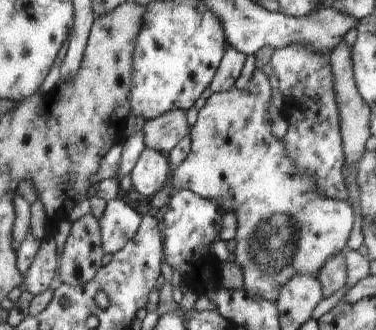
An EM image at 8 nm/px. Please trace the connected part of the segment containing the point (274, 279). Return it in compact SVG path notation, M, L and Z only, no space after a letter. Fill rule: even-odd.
M255 69L251 80L249 80L249 83L243 90L233 87L231 90L225 92L211 94L211 97L205 102L205 106L199 110L197 122L191 126L191 152L189 152L189 155L179 168L172 173L172 190L174 193L179 192L181 189L193 190L201 198L215 198L216 202L219 202L219 205L223 206L225 212L235 212L239 228L235 232L234 238L235 242L237 242L237 248L235 248L234 252L234 262L243 268L243 289L247 290L247 294L251 294L251 296L255 294L257 298L265 298L265 300L276 302L283 284L286 284L289 278L292 278L295 274L307 274L307 276L317 277L325 262L327 262L327 258L330 258L333 254L338 254L347 247L347 242L355 222L355 213L353 212L352 204L348 201L333 200L319 196L315 184L305 174L299 174L297 168L294 166L294 162L289 158L288 154L285 154L283 142L275 138L275 134L272 134L273 123L271 122L271 116L269 116L269 104L271 102L272 89L270 88L267 70Z

